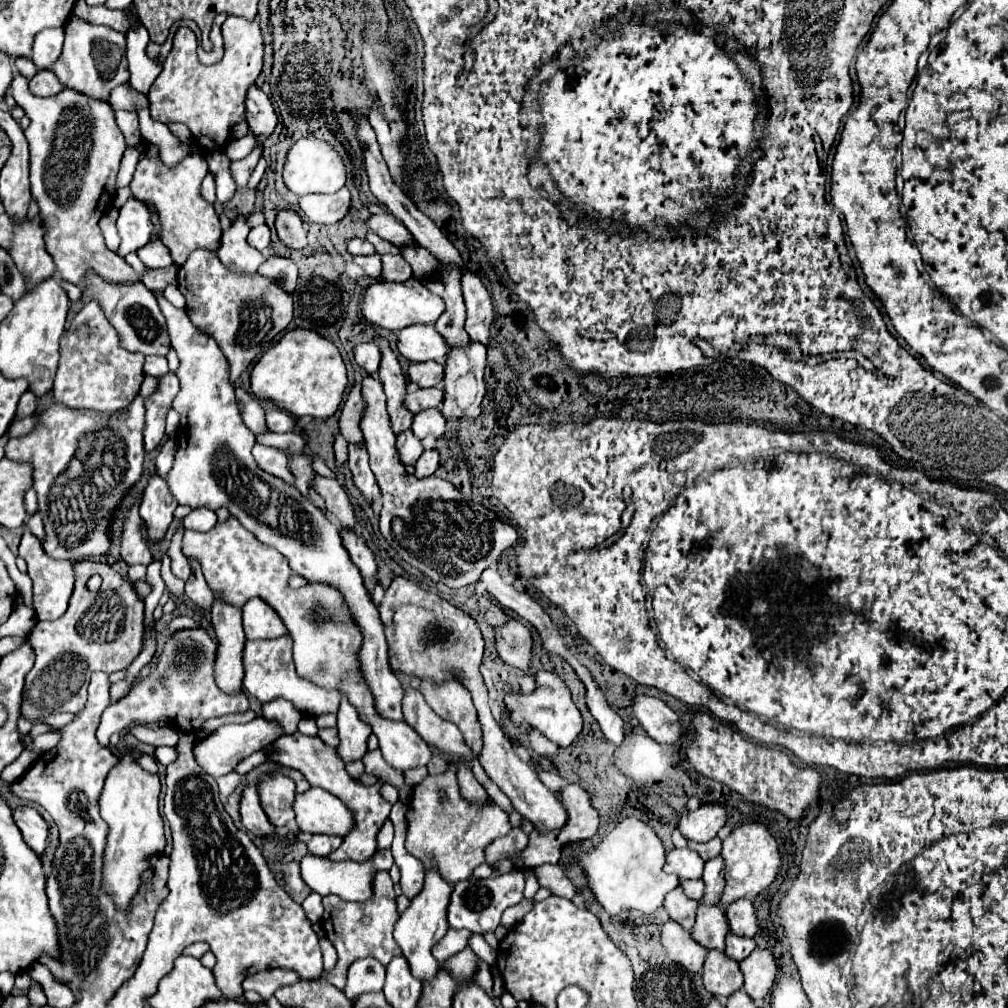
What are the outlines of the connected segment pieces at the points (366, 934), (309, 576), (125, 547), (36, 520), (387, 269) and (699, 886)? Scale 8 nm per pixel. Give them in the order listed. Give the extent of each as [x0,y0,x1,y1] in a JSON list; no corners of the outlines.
[[320,872,402,990],[154,292,404,720],[120,498,154,566],[28,514,44,540],[382,254,412,282],[682,878,704,900]]

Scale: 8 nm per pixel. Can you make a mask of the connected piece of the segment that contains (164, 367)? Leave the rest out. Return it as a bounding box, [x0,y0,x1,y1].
[144,356,168,376]

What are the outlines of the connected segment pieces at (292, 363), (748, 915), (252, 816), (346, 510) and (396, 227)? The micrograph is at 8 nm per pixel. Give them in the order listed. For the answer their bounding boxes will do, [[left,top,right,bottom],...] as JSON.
[[252,328,346,418],[726,900,758,938],[240,786,276,836],[310,476,356,530],[366,214,414,248]]

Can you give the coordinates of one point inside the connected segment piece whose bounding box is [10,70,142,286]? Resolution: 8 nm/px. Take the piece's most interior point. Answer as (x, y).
(76, 146)

